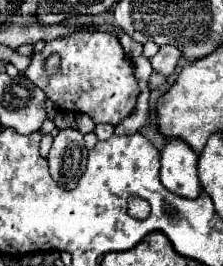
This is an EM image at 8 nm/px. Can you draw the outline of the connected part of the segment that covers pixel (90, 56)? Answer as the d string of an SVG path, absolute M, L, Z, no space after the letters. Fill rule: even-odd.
M80 30L72 36L56 38L56 42L46 42L44 50L32 56L24 75L38 84L46 98L58 108L68 112L84 112L96 124L106 122L116 126L134 110L136 96L140 94L132 60L122 50L116 34L106 34L100 30ZM52 52L60 54L60 72L56 76L46 76L44 60Z

